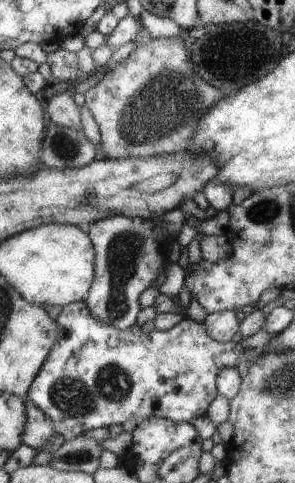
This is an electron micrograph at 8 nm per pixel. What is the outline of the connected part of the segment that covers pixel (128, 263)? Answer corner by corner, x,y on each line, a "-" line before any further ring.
123,215
110,216
89,225
95,247
95,278
84,300
91,314
109,326
125,330
135,324
141,308
137,298
158,279
158,271
173,260
175,240
169,238
164,216
145,220

